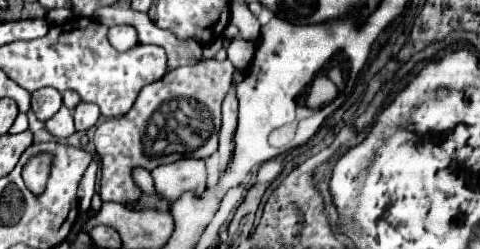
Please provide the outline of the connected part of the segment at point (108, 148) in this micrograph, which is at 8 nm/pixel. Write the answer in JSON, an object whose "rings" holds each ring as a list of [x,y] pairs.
{"rings":[[[201,60],[195,66],[171,70],[163,80],[141,88],[129,114],[111,118],[97,126],[95,148],[101,158],[101,200],[135,202],[139,188],[131,180],[131,168],[155,168],[187,156],[207,158],[217,150],[221,126],[221,104],[231,90],[233,64],[229,60]]]}

